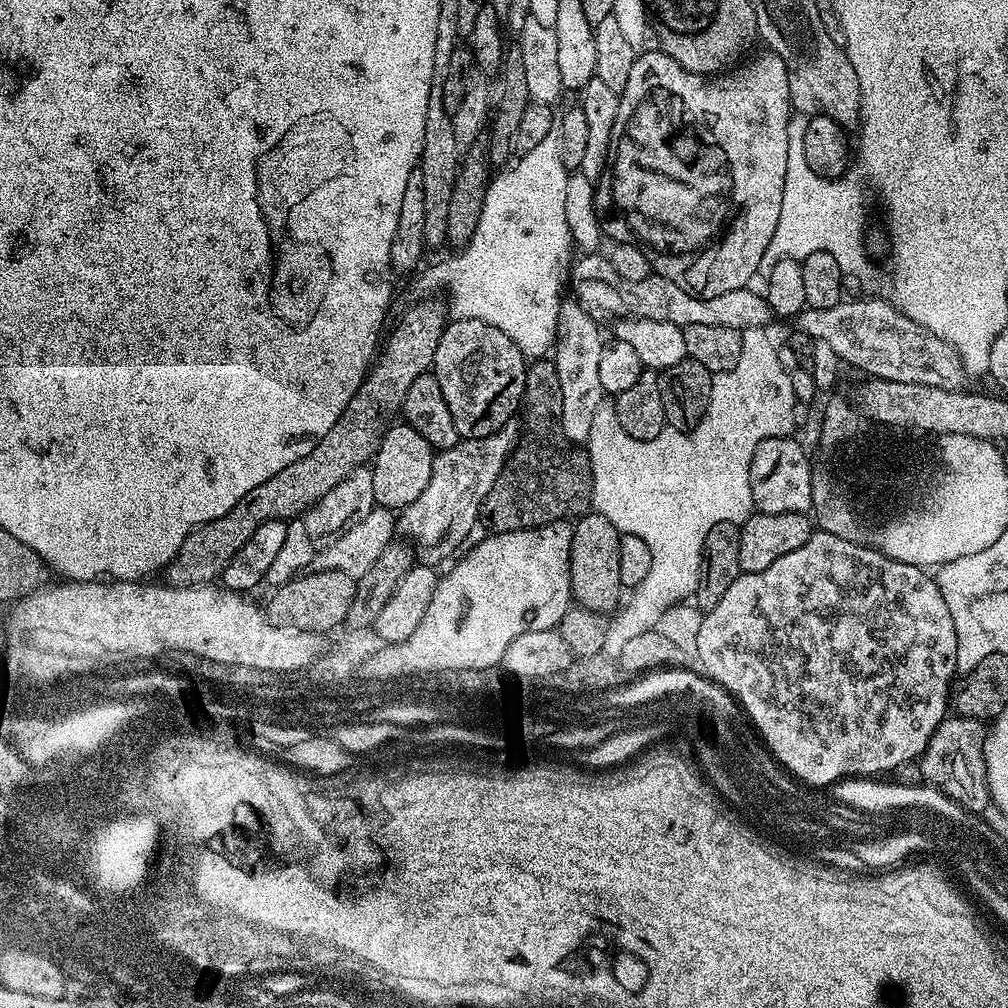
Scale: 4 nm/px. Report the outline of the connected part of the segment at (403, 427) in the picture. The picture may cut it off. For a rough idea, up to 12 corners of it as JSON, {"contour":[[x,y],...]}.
{"contour":[[406,422],[370,461],[374,498],[399,510],[430,482],[434,449]]}

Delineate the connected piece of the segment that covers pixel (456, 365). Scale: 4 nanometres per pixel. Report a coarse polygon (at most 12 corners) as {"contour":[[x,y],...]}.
{"contour":[[449,319],[430,369],[461,440],[506,426],[528,364],[498,326]]}

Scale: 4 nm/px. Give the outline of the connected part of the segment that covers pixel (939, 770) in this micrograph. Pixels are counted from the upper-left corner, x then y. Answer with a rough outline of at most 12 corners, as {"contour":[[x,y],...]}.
{"contour":[[949,715],[918,761],[929,785],[968,812],[990,797],[986,728]]}

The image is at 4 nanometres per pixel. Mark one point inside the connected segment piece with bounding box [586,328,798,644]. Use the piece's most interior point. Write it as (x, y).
(670, 491)

